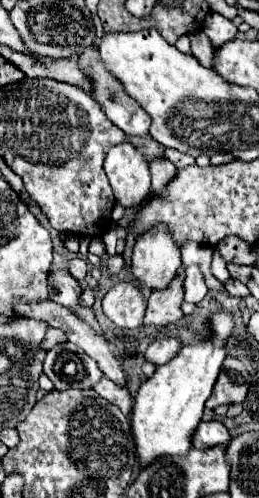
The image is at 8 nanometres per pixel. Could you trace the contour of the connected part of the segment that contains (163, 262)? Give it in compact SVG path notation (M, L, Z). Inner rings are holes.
M156 226L136 240L130 270L150 292L168 288L180 266L180 250L164 226Z

